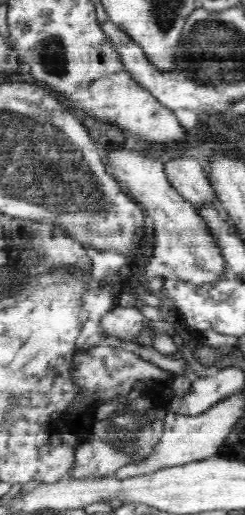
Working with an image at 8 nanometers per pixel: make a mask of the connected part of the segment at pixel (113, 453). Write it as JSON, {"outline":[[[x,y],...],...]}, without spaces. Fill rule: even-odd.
{"outline":[[[101,438],[88,439],[75,450],[74,462],[68,471],[67,478],[112,477],[119,467],[131,461],[132,455],[128,451],[116,449],[104,443]]]}

